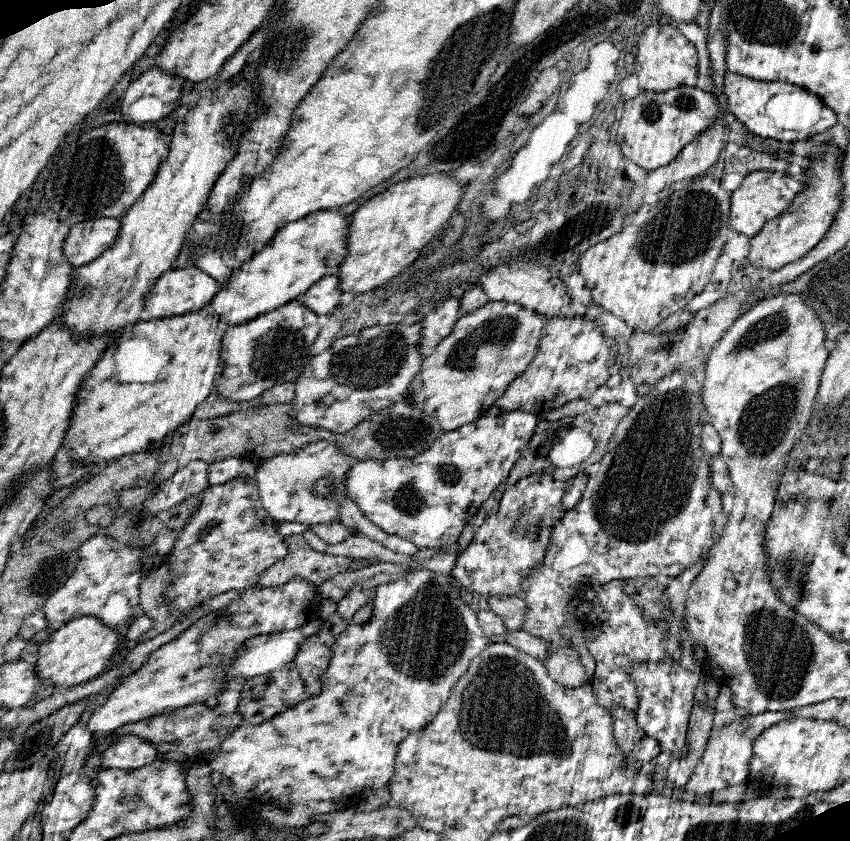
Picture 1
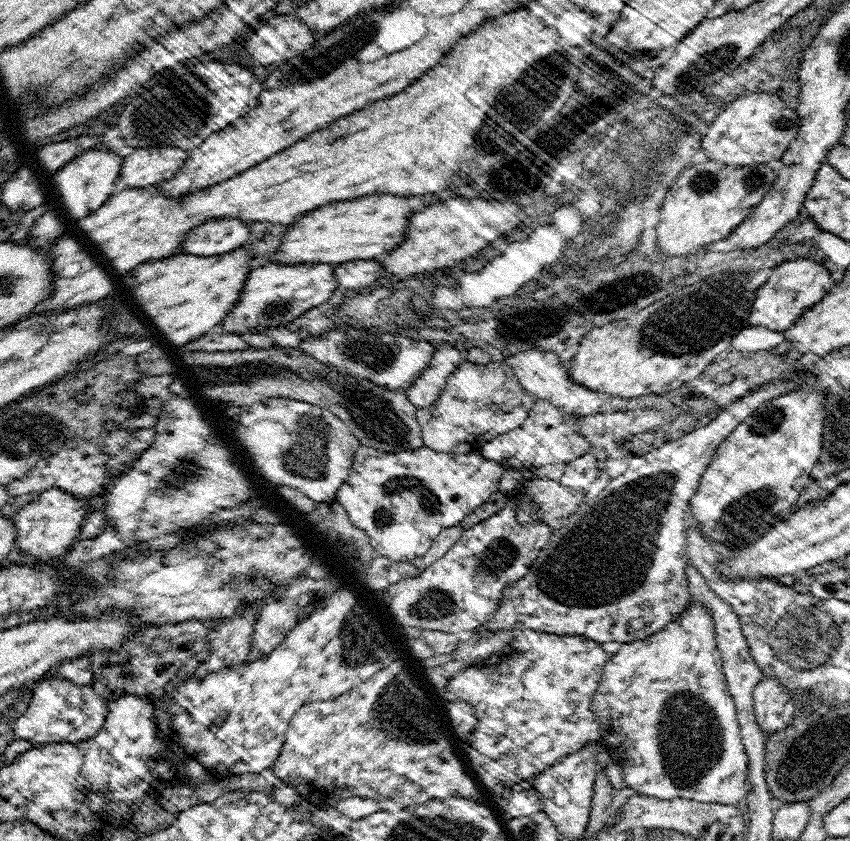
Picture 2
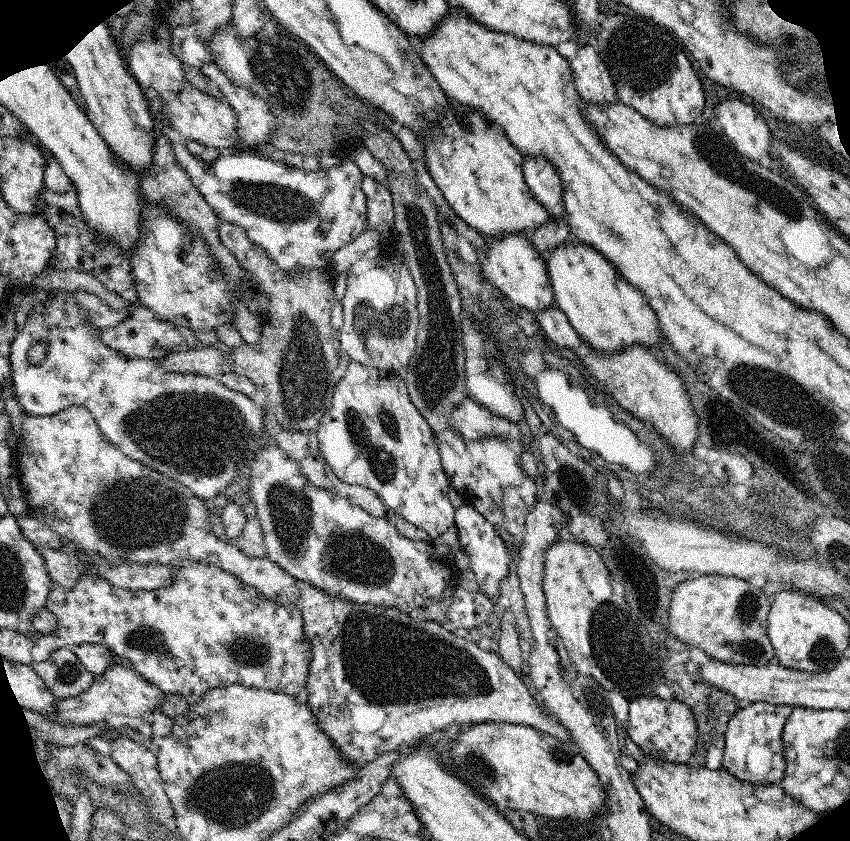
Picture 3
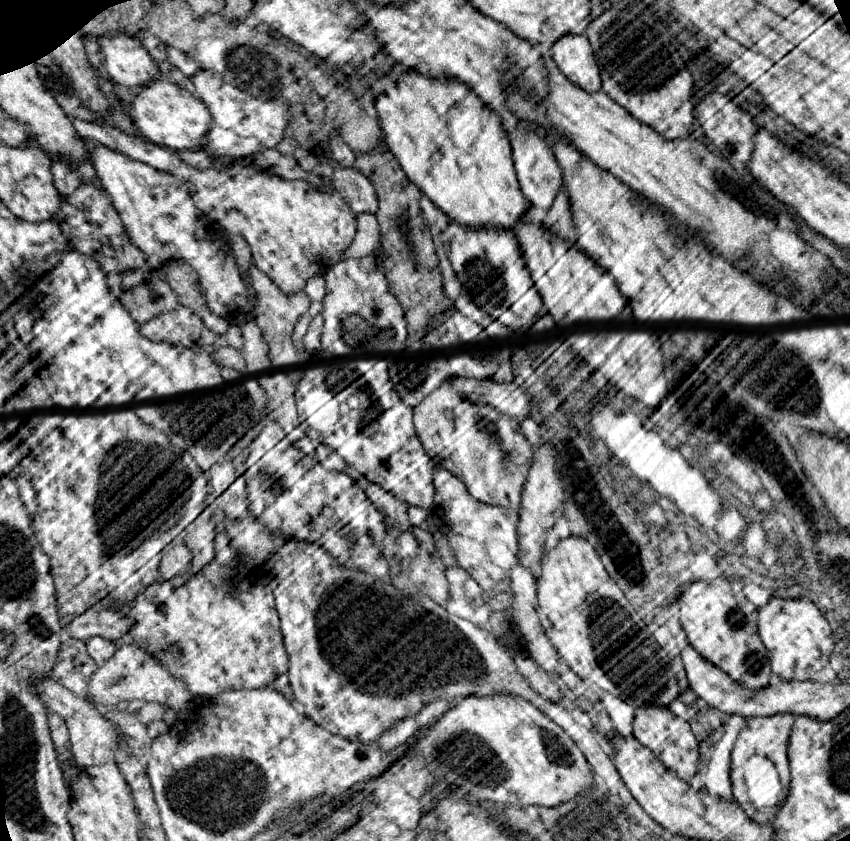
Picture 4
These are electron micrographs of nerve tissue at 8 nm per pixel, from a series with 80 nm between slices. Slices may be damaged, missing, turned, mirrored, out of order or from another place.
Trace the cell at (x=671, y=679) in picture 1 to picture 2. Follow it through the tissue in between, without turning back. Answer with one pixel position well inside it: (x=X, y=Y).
(x=567, y=787)

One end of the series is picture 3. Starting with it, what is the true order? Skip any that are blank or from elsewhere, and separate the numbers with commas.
3, 2, 4, 1

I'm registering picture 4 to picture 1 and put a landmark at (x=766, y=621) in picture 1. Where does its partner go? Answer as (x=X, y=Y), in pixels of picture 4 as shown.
(x=250, y=787)

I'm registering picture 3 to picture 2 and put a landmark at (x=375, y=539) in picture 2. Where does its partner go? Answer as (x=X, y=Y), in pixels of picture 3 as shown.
(x=329, y=418)

